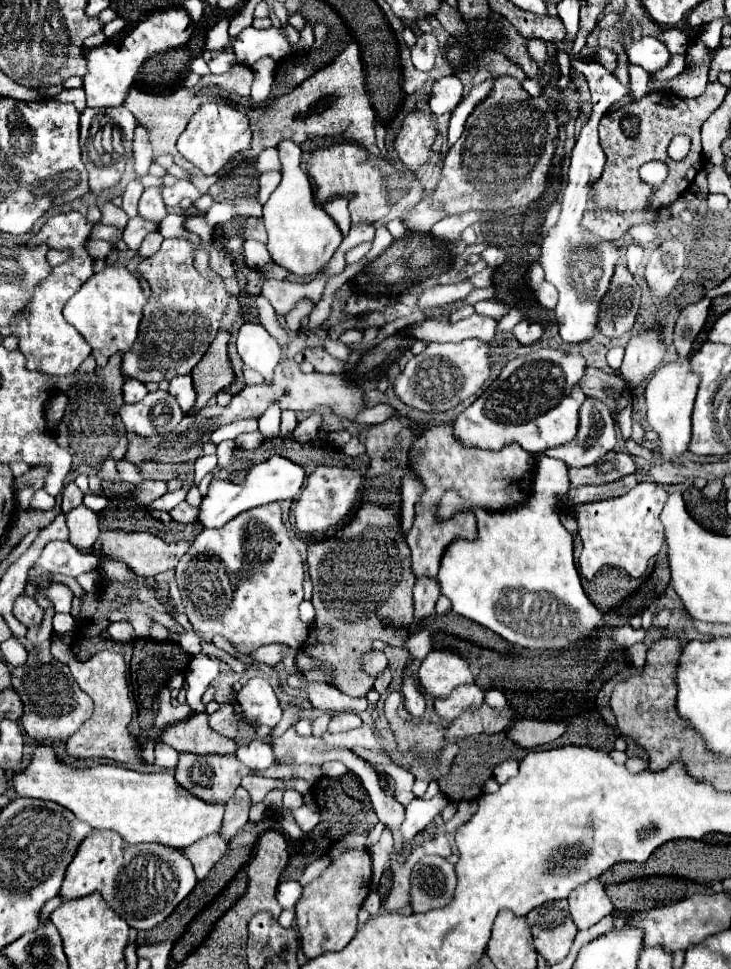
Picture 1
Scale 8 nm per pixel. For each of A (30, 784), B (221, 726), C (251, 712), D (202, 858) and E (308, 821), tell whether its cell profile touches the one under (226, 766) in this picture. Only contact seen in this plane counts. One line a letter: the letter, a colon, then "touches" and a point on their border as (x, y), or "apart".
A: touches (193, 794)
B: apart
C: apart
D: apart
E: apart

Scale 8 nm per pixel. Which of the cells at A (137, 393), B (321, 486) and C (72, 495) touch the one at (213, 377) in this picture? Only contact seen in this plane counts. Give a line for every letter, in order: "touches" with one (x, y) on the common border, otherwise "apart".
A: apart
B: apart
C: apart

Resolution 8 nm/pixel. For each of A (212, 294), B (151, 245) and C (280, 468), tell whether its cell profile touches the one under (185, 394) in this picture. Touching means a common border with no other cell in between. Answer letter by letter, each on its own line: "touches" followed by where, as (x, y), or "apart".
A: touches (179, 375)
B: apart
C: apart

